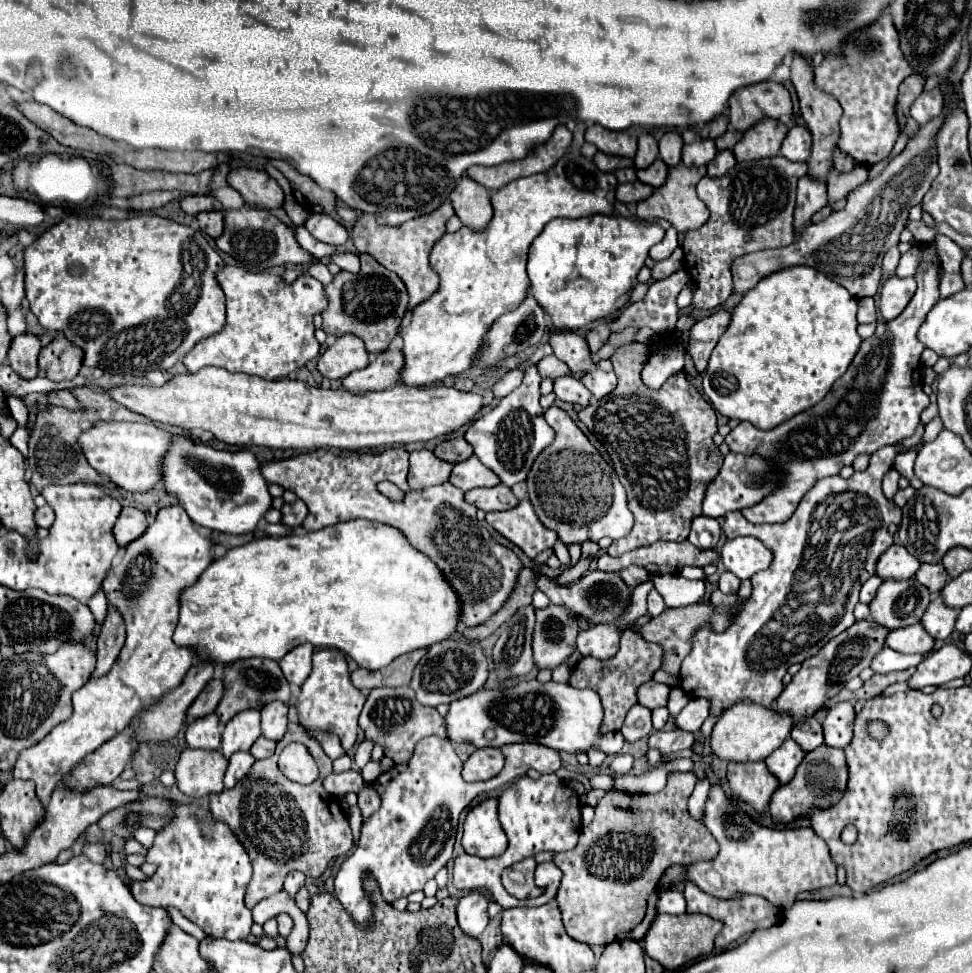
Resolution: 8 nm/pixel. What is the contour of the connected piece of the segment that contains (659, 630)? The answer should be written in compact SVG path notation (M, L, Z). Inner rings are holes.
M702 602L700 604L692 604L692 606L682 606L682 608L666 608L660 616L652 618L644 626L634 628L634 632L638 632L646 642L662 644L662 648L666 652L664 670L678 674L684 656L692 650L694 632L698 632L704 626L708 626L712 632L724 632L724 628L728 628L732 624L732 618L736 616L736 612L738 612L738 608L718 608L718 606L702 604Z

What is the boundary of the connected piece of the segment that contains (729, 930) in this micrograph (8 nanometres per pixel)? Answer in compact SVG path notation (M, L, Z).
M686 884L684 896L686 896L686 902L688 902L688 910L686 912L708 914L710 918L716 918L716 920L724 922L724 932L720 932L715 939L715 947L718 950L730 947L730 944L734 944L742 936L754 932L756 928L770 928L770 926L774 926L778 922L780 914L782 914L776 906L772 906L762 896L744 896L744 898L738 898L738 900L716 900L714 896L708 896L706 892L700 892L694 884Z

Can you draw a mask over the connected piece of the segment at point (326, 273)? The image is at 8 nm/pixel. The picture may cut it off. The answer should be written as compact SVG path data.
M314 260L314 262L308 266L308 274L310 274L312 278L316 278L318 282L322 282L324 286L330 284L330 280L332 280L332 274L330 274L330 270L326 268L326 264L322 264L322 262L318 262L318 260Z

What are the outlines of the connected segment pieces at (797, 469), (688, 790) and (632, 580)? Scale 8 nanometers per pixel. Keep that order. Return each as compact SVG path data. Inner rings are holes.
M935 240L922 242L922 246L924 256L920 258L920 268L915 276L917 290L908 308L896 320L878 324L876 334L862 342L846 374L832 386L832 402L822 400L768 432L756 428L754 424L740 422L726 436L726 444L732 452L758 456L778 454L782 460L776 462L788 472L784 488L764 498L764 502L742 510L752 524L786 522L816 480L840 474L840 470L852 464L862 452L872 454L882 446L898 444L914 434L920 422L920 412L930 404L922 390L920 372L920 354L924 344L920 344L916 332L930 308L940 299L938 271L941 261Z
M670 772L666 788L656 794L630 794L618 788L606 790L594 808L594 820L582 826L578 844L568 852L558 852L554 864L562 870L562 882L556 902L562 910L568 936L590 946L608 946L618 940L642 940L656 918L658 882L666 868L674 864L692 864L712 860L718 854L718 842L706 832L704 824L688 814L688 798L694 790L696 776L692 772Z
M628 566L628 568L622 568L618 574L620 574L620 578L622 578L630 588L634 588L634 586L640 584L640 582L650 580L650 574L648 574L644 568L640 568L640 566Z

